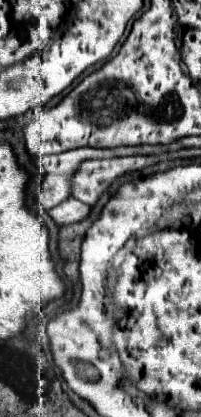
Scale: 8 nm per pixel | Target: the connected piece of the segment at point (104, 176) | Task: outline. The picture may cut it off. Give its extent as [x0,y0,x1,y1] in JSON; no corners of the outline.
[72,156,156,206]

